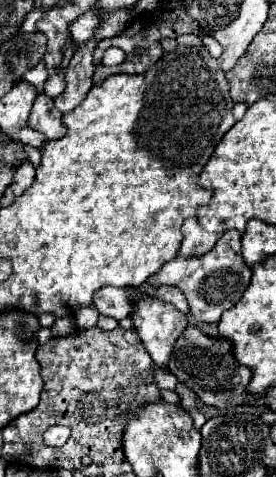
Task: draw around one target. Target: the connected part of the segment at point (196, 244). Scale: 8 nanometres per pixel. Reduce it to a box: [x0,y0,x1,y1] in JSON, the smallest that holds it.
[177,217,219,257]

